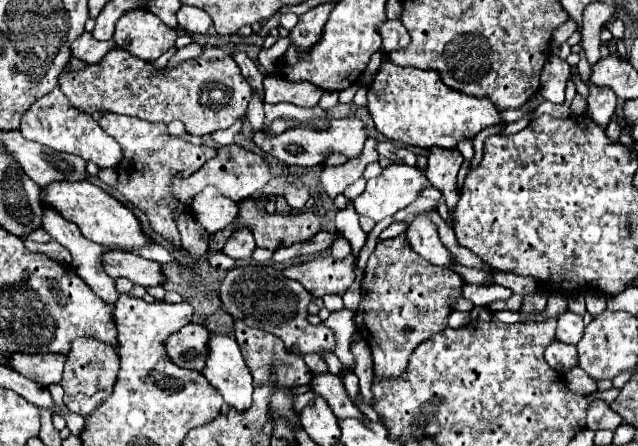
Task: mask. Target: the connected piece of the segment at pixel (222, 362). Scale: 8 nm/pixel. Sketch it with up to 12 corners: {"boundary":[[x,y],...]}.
{"boundary":[[210,333],[202,373],[246,411],[252,375],[232,335]]}

